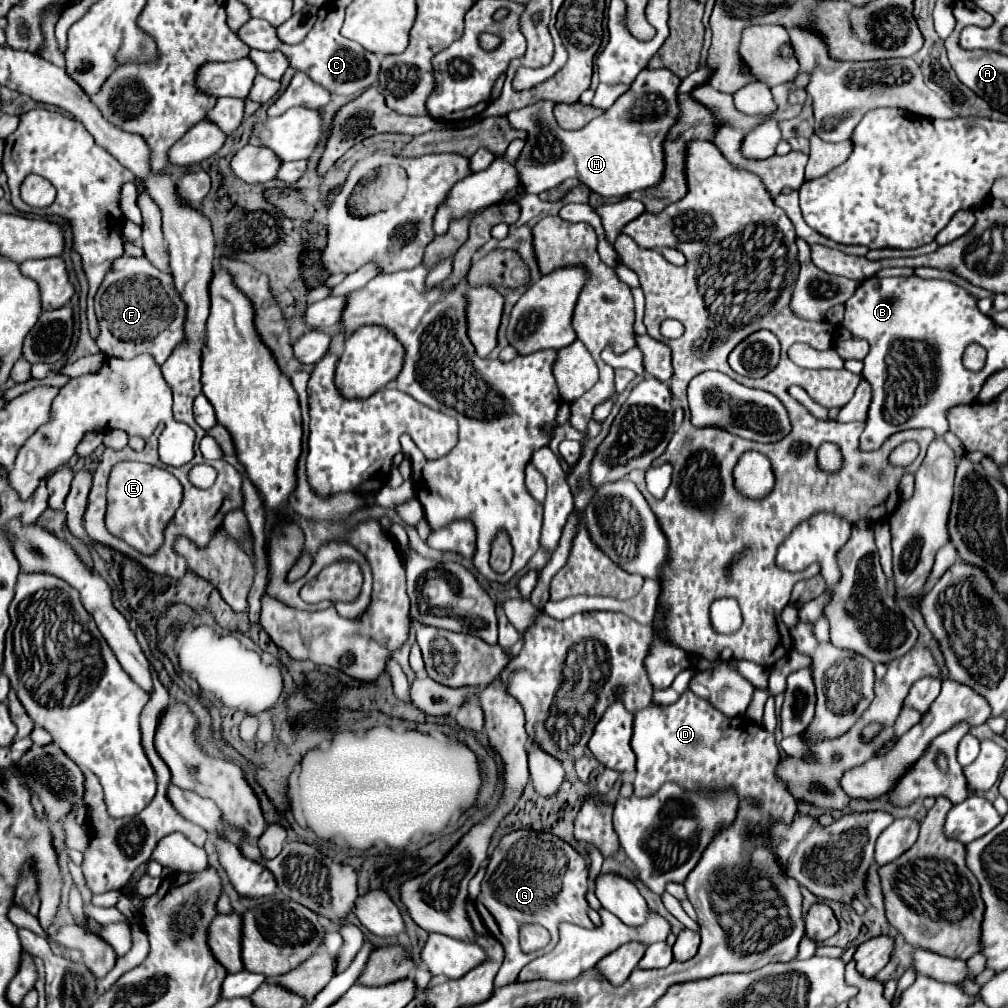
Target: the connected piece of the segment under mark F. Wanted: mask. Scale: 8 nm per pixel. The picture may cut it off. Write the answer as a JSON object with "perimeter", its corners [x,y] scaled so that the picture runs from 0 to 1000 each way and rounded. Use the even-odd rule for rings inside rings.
{"perimeter":[[[120,255],[112,259],[108,273],[96,287],[100,293],[96,316],[96,342],[106,354],[130,356],[138,350],[150,350],[158,362],[166,358],[176,340],[182,336],[184,301],[172,285],[170,271],[158,269],[144,255]]]}

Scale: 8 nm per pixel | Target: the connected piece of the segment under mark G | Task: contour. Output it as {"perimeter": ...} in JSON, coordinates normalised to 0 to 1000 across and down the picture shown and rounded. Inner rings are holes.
{"perimeter":[[[515,822],[503,826],[487,848],[481,872],[477,876],[477,890],[471,894],[471,902],[479,912],[485,926],[499,938],[501,951],[491,969],[491,979],[505,977],[513,971],[515,963],[535,947],[545,945],[555,934],[555,916],[570,916],[574,920],[590,920],[582,910],[584,898],[580,894],[582,886],[582,854],[559,832],[541,826]],[[580,874],[580,882],[578,882]],[[479,894],[479,898],[477,898]],[[519,918],[537,918],[545,924],[547,934],[543,939],[531,945],[519,945],[515,941],[513,926]]]}

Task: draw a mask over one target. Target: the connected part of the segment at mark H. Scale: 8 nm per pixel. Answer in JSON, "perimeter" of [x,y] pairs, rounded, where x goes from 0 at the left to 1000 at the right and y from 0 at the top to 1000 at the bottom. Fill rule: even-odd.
{"perimeter":[[[640,68],[636,70],[636,74],[632,74],[626,86],[600,112],[590,116],[590,120],[580,124],[576,130],[559,130],[549,118],[547,102],[541,102],[541,100],[535,100],[515,110],[507,110],[505,116],[521,116],[515,120],[515,124],[519,124],[519,128],[525,132],[523,142],[511,162],[513,174],[517,174],[517,186],[521,186],[521,191],[534,193],[537,189],[545,189],[557,184],[561,178],[574,178],[586,189],[598,195],[618,195],[626,189],[652,184],[652,176],[658,172],[658,138],[664,126],[672,118],[670,114],[674,112],[672,84],[674,84],[674,76],[668,74],[664,68],[650,68],[650,70]]]}

